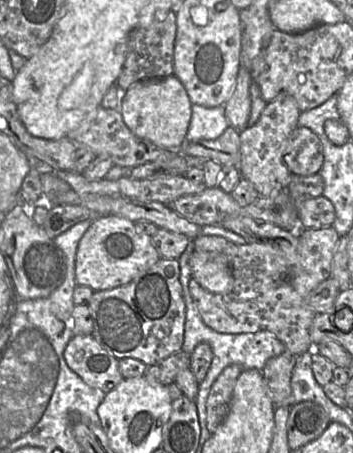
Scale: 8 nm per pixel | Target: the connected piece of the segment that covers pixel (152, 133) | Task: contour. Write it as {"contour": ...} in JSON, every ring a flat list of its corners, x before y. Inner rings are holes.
{"contour":[[172,74,133,84,122,98,120,111,125,124,139,138,163,148,180,150,190,125,192,103,184,85]]}

